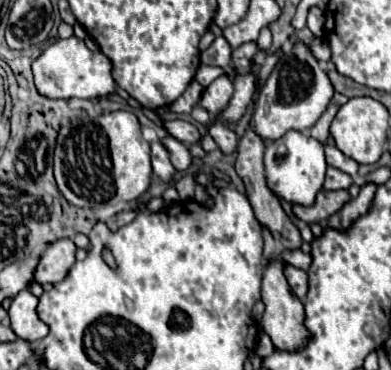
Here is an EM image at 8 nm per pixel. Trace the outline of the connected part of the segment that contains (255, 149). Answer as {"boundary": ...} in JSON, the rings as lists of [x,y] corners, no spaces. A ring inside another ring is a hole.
{"boundary":[[[249,127],[245,131],[245,135],[241,137],[239,141],[239,147],[237,147],[237,157],[239,161],[235,163],[235,169],[239,173],[239,177],[243,179],[245,183],[245,189],[247,189],[247,199],[249,203],[253,205],[253,211],[255,211],[255,217],[261,225],[265,225],[275,239],[279,239],[287,249],[297,249],[301,247],[301,235],[299,235],[299,229],[295,227],[295,223],[287,217],[287,213],[283,211],[279,199],[275,197],[275,193],[269,189],[267,185],[267,177],[265,177],[265,167],[263,167],[263,153],[265,153],[265,141],[253,131],[253,127]]]}

